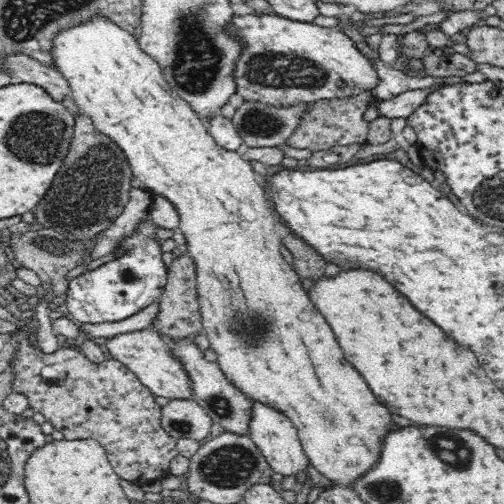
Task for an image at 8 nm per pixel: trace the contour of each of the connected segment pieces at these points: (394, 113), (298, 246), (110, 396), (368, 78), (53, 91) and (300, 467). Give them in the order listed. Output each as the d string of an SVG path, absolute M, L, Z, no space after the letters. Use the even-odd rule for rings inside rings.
M441 84L426 89L408 90L391 99L382 100L378 106L377 103L375 104L379 116L382 115L391 119L402 116L406 119L428 98L430 92L434 92L434 90L442 88L442 86L445 85Z
M286 234L284 236L284 246L292 252L294 257L295 272L302 274L301 277L312 280L320 280L324 278L324 258L304 240L296 238L294 234Z
M17 330L12 335L18 341L18 348L12 356L9 367L15 376L12 391L22 394L28 401L28 407L43 414L45 420L52 423L54 430L60 430L66 440L97 440L107 452L110 464L120 479L142 486L169 474L170 461L179 454L176 449L177 439L161 427L161 406L156 403L156 395L145 388L136 374L128 370L124 363L114 359L106 360L104 363L92 362L86 358L79 347L74 346L61 347L52 354L46 354L39 349L39 346L30 345L30 341L26 339L26 333ZM50 365L65 370L66 378L62 378L60 382L44 380L40 370L43 366Z
M252 14L234 15L231 18L229 27L226 25L225 28L227 28L227 34L229 34L229 36L237 36L237 38L242 41L242 45L244 45L244 51L240 53L240 56L233 64L233 79L236 83L236 93L242 96L245 102L264 102L266 104L273 104L274 106L292 106L292 104L305 103L311 104L317 100L337 99L359 95L362 91L372 91L378 84L378 75L376 74L376 69L373 67L372 63L370 63L368 58L356 48L350 37L345 33L338 31L337 28L322 27L315 23L298 22L297 20L290 20L276 14L262 16Z
M18 52L8 55L3 60L3 70L10 75L12 84L30 83L40 85L58 102L64 96L71 98L68 81L54 67L48 67L26 53Z
M254 399L252 401L252 416L249 422L249 437L256 443L272 472L283 476L296 474L298 481L305 484L307 479L307 466L309 458L305 455L303 444L300 442L296 427L293 422L280 411L274 410Z

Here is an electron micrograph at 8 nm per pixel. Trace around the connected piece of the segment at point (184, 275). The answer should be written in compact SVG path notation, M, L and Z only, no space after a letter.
M189 255L178 256L167 268L167 284L158 298L160 313L153 323L165 340L194 338L203 330L195 268L194 260Z

